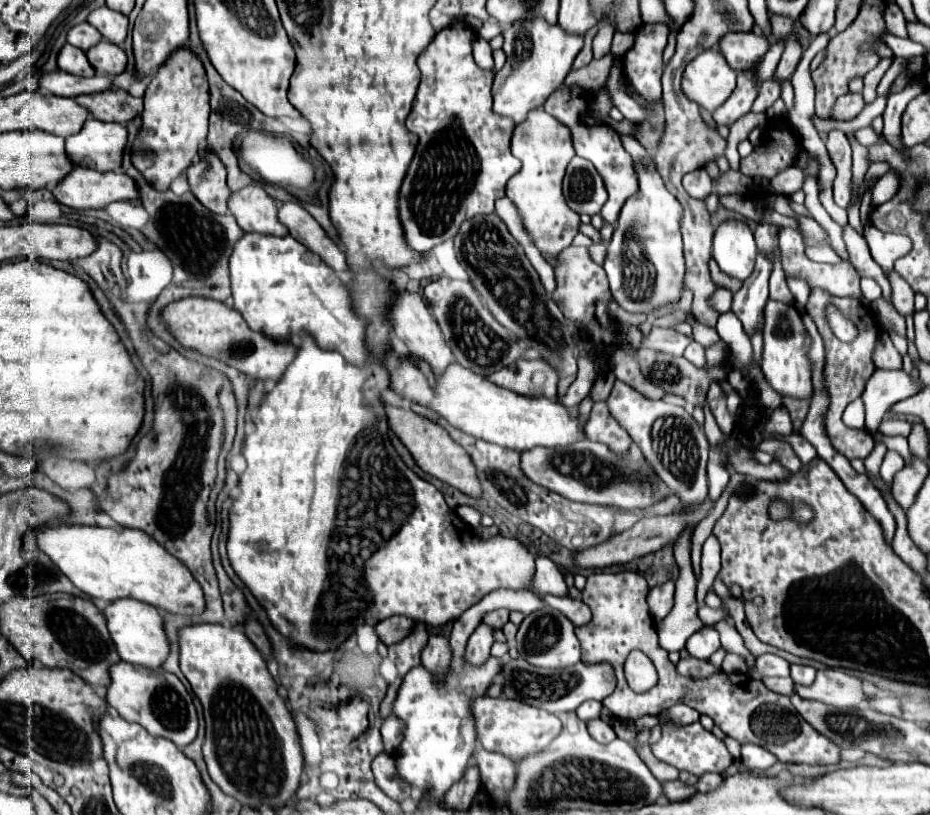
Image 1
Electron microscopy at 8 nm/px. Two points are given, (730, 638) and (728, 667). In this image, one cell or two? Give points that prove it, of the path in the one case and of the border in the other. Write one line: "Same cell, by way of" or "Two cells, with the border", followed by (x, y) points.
Two cells, with the border (728, 653), (735, 653), (743, 657), (743, 659), (745, 659), (745, 663), (747, 663), (747, 669), (749, 670), (749, 673)

